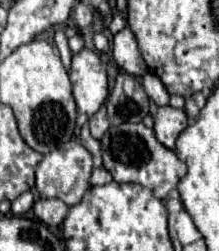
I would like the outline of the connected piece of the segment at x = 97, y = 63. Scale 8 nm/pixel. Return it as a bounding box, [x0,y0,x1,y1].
[69,48,109,116]

